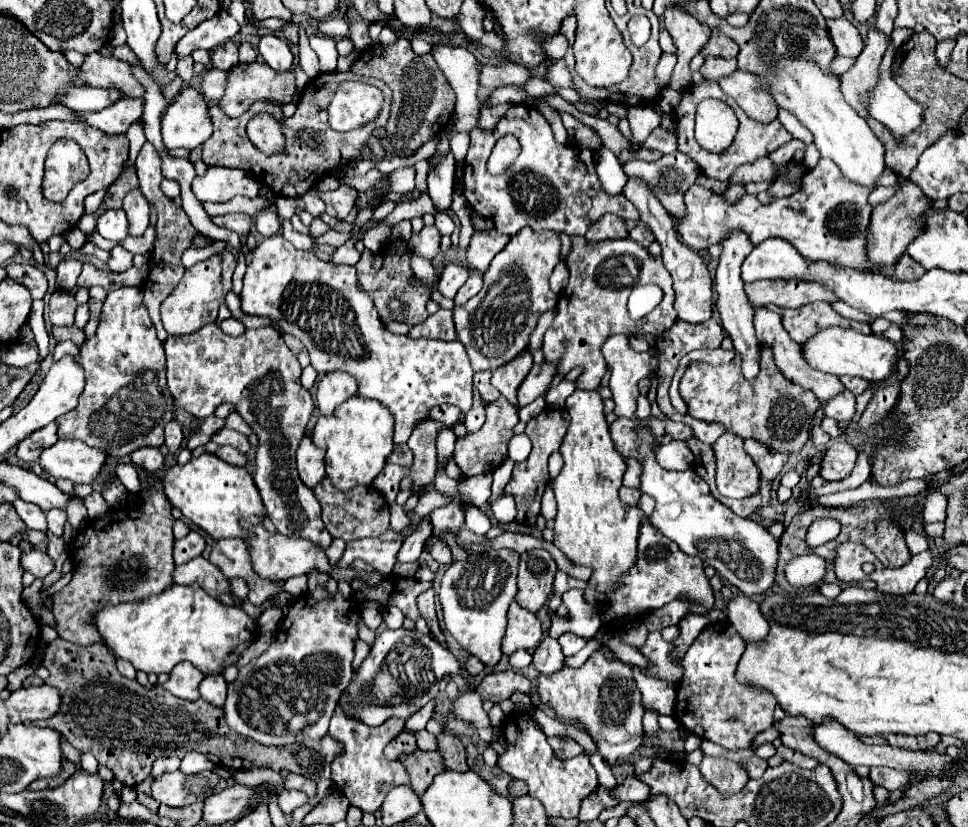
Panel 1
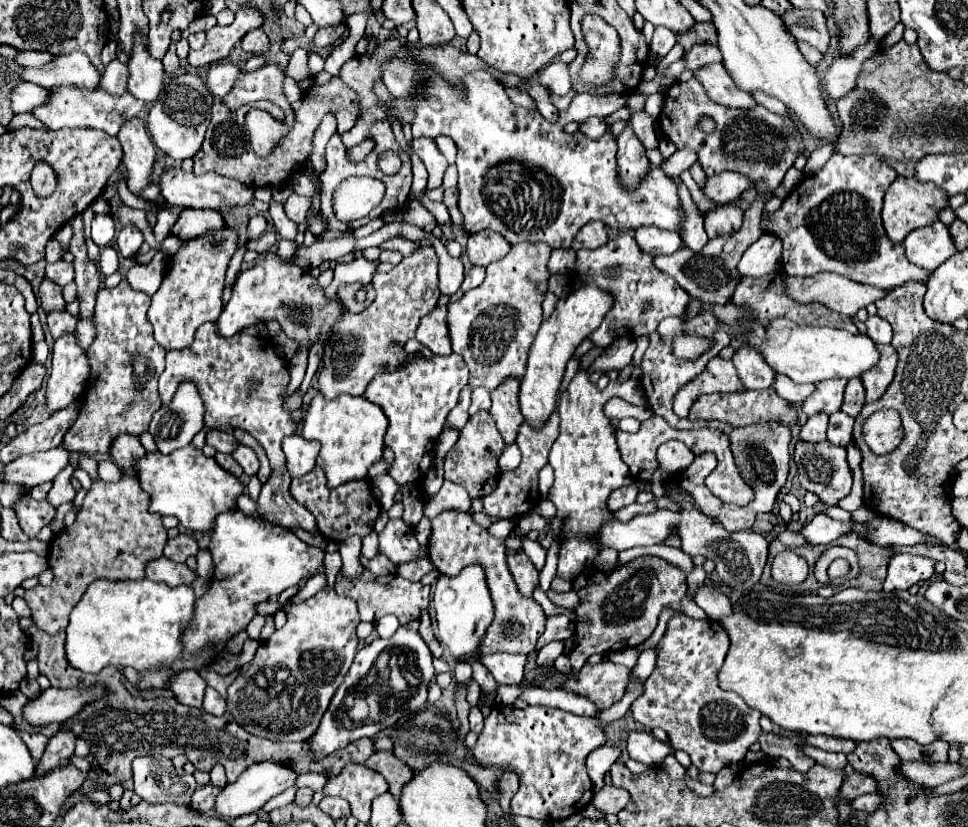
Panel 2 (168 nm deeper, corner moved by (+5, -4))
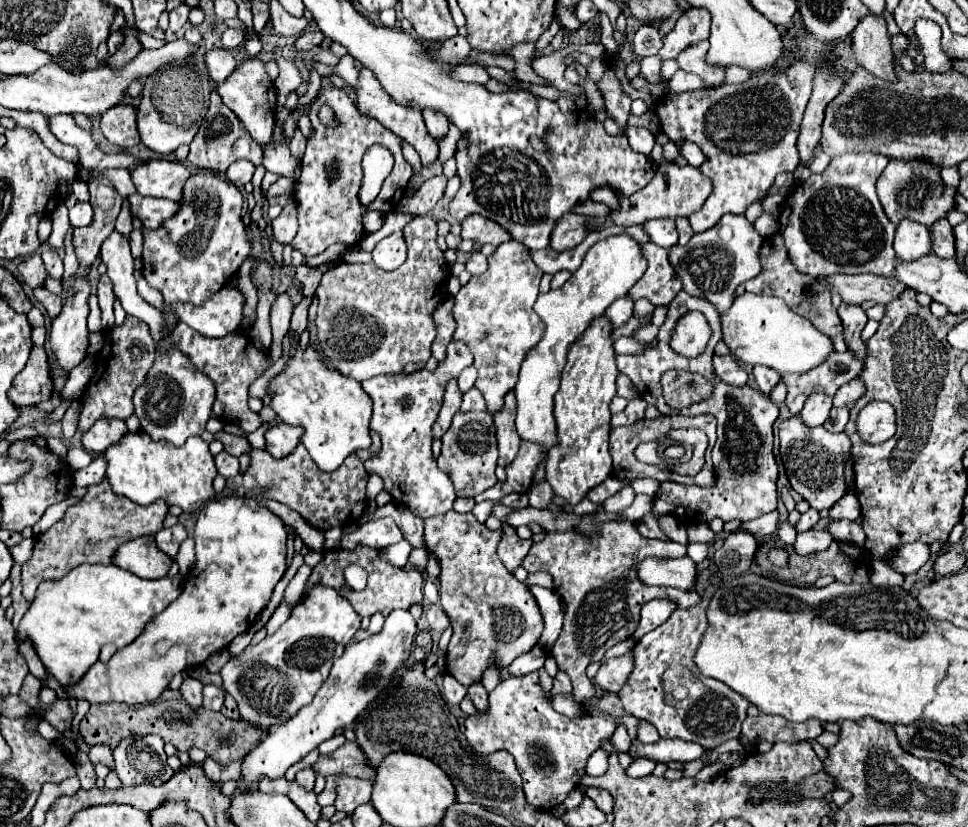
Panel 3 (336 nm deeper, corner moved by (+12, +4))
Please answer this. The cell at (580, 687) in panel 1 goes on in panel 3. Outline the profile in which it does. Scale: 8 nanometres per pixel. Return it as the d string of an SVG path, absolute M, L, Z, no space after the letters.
M632 650L626 652L624 656L606 660L600 666L596 680L604 692L618 692L624 686L624 682L628 680L630 672L632 672Z

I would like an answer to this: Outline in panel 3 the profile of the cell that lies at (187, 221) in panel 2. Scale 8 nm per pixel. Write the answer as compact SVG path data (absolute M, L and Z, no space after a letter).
M132 194L126 198L130 204L132 216L140 216L144 228L160 228L160 224L176 214L178 202L170 200L156 200L156 198L142 198L140 194Z

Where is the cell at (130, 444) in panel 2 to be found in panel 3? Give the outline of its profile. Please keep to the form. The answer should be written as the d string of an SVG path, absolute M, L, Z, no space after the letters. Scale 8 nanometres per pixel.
M96 420L96 424L82 434L82 446L92 454L102 454L108 446L116 444L126 430L124 420Z

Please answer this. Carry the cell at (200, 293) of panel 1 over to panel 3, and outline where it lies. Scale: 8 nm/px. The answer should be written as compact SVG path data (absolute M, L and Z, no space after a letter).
M196 172L184 184L184 196L172 220L156 230L142 230L144 236L144 278L150 286L158 288L168 304L190 302L202 304L226 286L240 270L242 262L250 256L250 238L242 222L242 194L224 182L222 176L212 172Z

